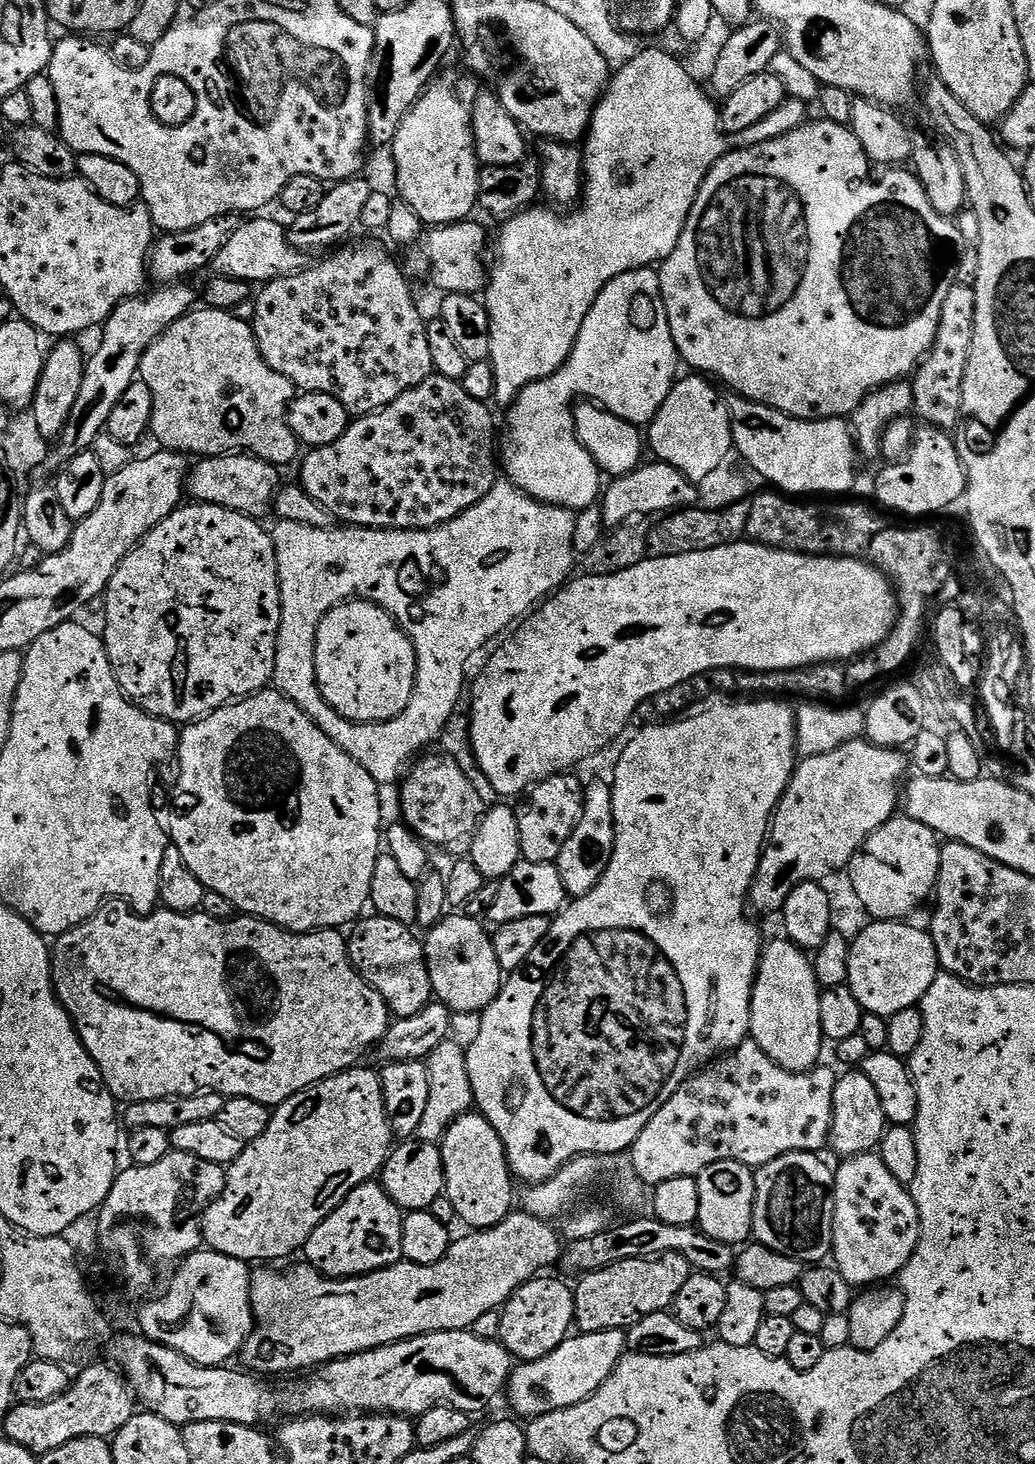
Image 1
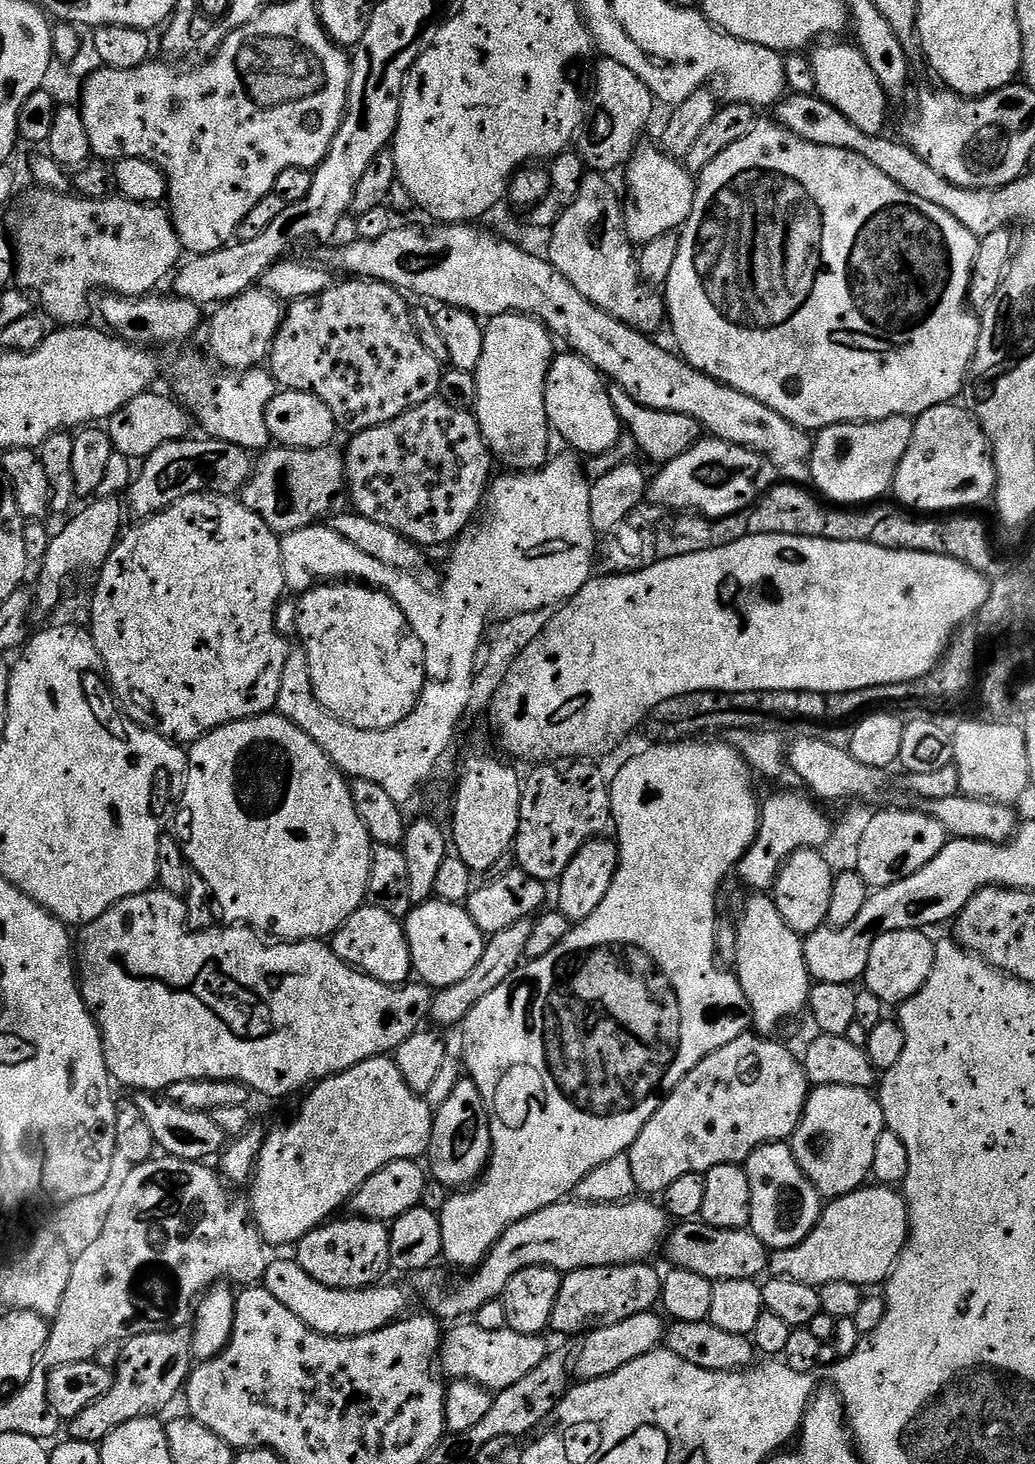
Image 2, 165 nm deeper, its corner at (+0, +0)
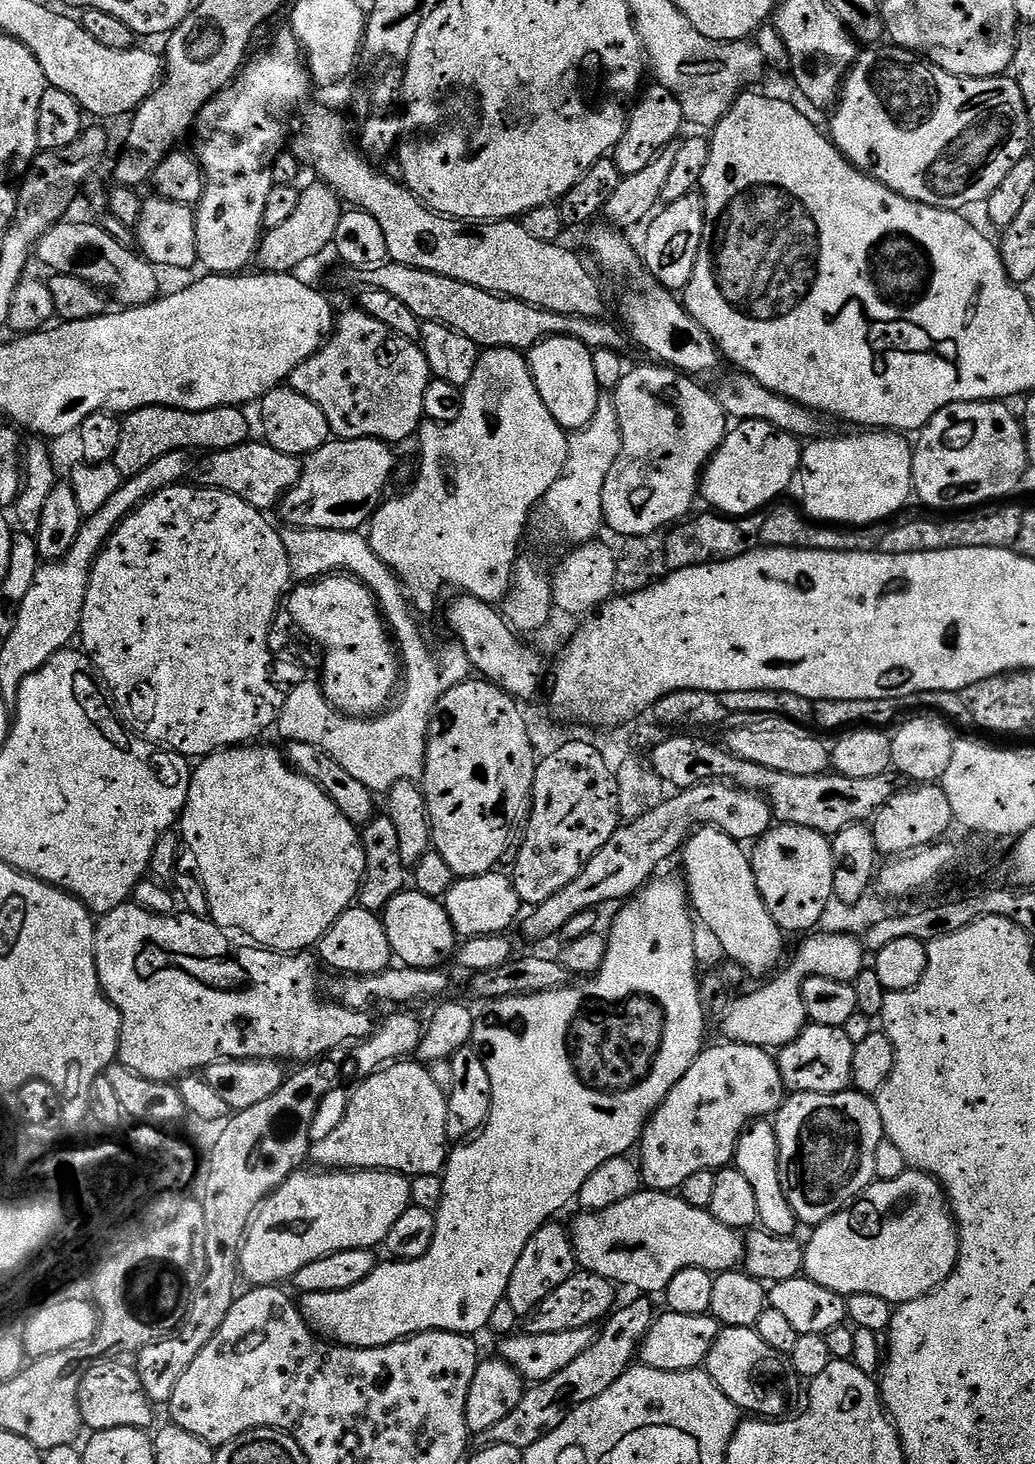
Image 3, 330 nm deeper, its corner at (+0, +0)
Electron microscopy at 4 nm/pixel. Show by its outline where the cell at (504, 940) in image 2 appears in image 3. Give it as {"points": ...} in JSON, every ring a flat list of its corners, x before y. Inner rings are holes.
{"points":[[705,782,672,795,646,815,629,819,617,830,614,838,610,838,610,842,606,842,606,846,586,862,582,874,578,874,574,882,562,886,562,890,546,898,546,902,535,905,529,911,532,913,523,917,525,934,532,940,540,940,555,932,556,935,563,933,566,922,570,922,574,914,599,909,599,904,608,904,611,900,624,902,635,897,659,873,656,871,660,864,666,863,675,852,677,855,693,831,701,826,714,826,741,842,755,842,774,824,768,801,758,793,738,788,735,784]]}

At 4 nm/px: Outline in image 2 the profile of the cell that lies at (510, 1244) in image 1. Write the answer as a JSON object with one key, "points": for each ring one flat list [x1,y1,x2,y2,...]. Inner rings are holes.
{"points":[[633,1198,625,1200,623,1204,586,1204,583,1202,561,1202,559,1204,551,1204,546,1206,546,1210,538,1210,534,1214,530,1214,526,1218,522,1218,518,1222,514,1222,514,1226,510,1226,502,1234,502,1238,498,1238,498,1242,495,1246,488,1251,487,1258,480,1263,480,1267,475,1269,471,1273,472,1280,468,1280,464,1285,461,1286,460,1292,443,1292,440,1288,432,1288,428,1292,428,1304,433,1313,437,1317,445,1318,444,1316,460,1316,456,1318,468,1318,477,1312,482,1306,486,1306,486,1302,491,1300,498,1300,503,1297,504,1291,506,1290,506,1282,510,1278,514,1278,514,1274,518,1274,518,1270,526,1270,530,1266,546,1266,547,1268,553,1268,556,1272,561,1274,567,1274,578,1270,579,1268,593,1268,594,1266,614,1266,615,1264,634,1264,637,1262,648,1262,653,1258,652,1255,656,1251,661,1251,662,1245,665,1243,666,1237,670,1231,670,1217,667,1212,664,1211,663,1207,659,1203,651,1204,651,1199,648,1198]]}

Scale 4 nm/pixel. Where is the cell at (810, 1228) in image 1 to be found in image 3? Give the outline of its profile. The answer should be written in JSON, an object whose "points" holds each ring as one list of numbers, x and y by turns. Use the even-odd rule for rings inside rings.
{"points":[[767,1119,749,1123,740,1135,736,1147,734,1167,750,1182,754,1190,754,1198,758,1201,758,1224,765,1232,775,1236,791,1236,798,1228,798,1221,790,1202,786,1202,786,1194,782,1190,780,1177,780,1159,778,1158,778,1138,775,1127]]}

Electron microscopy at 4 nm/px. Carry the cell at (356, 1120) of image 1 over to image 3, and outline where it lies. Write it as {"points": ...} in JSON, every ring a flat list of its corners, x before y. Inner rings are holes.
{"points":[[393,1062,373,1071,356,1089,344,1108,344,1117,324,1137,317,1139,310,1149,313,1165,324,1170,383,1170,398,1172,409,1178,422,1174,441,1175,450,1155,450,1141,446,1130,448,1097,434,1082,431,1071,423,1063]]}

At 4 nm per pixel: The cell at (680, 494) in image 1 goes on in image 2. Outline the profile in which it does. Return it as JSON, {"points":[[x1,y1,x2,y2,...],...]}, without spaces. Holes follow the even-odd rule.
{"points":[[701,438,697,440,693,448,678,454,678,458,669,460,667,464,663,465,656,477,654,475,651,477,646,496,649,501,653,500,654,503,661,504,664,510,691,510,693,513,713,518,732,516,736,512,751,509,757,499,756,479,759,476,761,465,760,453,752,451,751,448,738,446,719,438]]}

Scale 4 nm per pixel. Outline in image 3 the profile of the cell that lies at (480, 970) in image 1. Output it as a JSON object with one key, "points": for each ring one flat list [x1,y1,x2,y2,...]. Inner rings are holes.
{"points":[[415,890,399,892,384,907,382,919,393,957,406,968,440,968,458,948,458,937,443,903]]}

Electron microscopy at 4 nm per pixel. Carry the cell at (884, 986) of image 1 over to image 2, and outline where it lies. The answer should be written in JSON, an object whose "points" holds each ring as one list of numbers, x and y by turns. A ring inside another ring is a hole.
{"points":[[914,929,898,930,896,933,884,933,877,938,870,949,870,960,862,977,865,989,874,994,885,1006,905,1004,930,978,936,961,936,945,927,931]]}

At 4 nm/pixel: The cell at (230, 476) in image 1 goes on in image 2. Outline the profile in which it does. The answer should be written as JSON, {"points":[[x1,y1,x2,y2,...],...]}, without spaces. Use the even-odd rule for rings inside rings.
{"points":[[336,446,314,450,269,447,255,457,250,478,240,489,238,499,277,534,311,528,319,516,328,518,349,507,343,451]]}

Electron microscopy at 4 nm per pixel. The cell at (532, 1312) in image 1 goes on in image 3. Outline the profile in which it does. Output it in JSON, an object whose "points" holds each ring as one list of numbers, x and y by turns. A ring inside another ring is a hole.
{"points":[[557,1222,543,1224,526,1242,526,1250,522,1250,522,1258,518,1258,518,1266,514,1266,514,1274,510,1274,510,1286,507,1299,514,1306,517,1317,527,1318,553,1290,558,1290,566,1278,570,1278,578,1270,576,1252,572,1249,572,1238,567,1227]]}

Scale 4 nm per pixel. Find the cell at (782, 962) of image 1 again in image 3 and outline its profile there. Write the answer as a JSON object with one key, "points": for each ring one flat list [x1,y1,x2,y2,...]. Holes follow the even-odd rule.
{"points":[[701,826,695,829,682,849,685,876,683,879,686,881,691,911,698,917,701,925,704,923,716,935,721,950,738,967,745,968,746,971,753,972,756,976,764,976,779,962,780,955,784,952,786,936,774,922,770,910,766,910,766,902,762,902,762,894,756,885,749,853,743,852,740,848,743,848,741,841,730,838,730,834,714,826]]}

